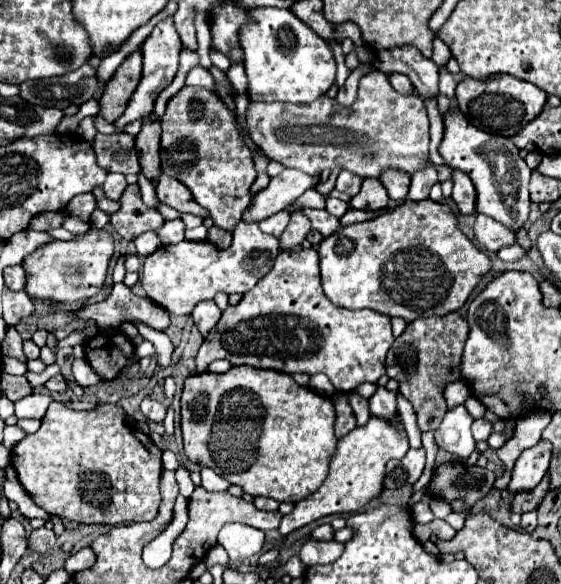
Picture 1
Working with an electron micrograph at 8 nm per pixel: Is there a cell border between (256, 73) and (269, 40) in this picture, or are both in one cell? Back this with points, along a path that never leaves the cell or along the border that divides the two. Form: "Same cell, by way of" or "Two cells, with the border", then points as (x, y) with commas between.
Same cell, by way of (258, 56)

